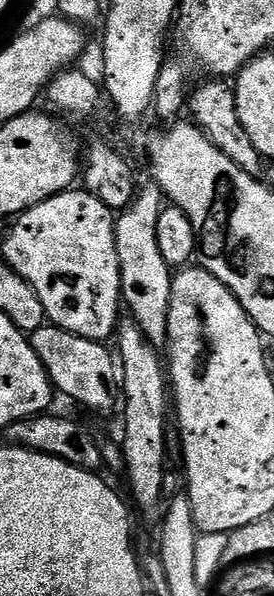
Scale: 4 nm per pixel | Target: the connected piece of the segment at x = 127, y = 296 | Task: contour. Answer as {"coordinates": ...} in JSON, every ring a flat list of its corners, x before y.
{"coordinates":[[140,185,137,196,115,220,115,243,123,289,121,302,126,313,127,310,131,313,128,314,130,321,139,327,139,331,156,348,168,345,167,329,173,277,173,268,167,263,165,256,161,256,161,248,157,245,157,220,161,216,164,205,163,191,158,186]]}

